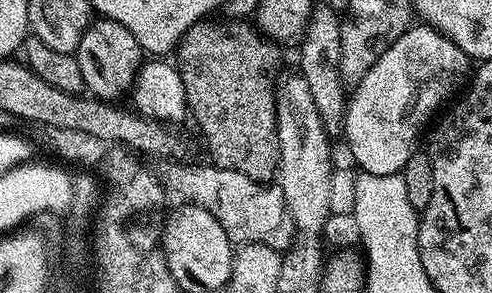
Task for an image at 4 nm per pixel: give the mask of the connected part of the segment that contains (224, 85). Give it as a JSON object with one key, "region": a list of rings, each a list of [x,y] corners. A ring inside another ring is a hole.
{"region":[[[218,16],[192,24],[176,47],[188,114],[210,145],[213,165],[269,183],[280,166],[274,99],[279,47],[263,37],[257,25],[249,26],[249,21],[214,17]]]}

